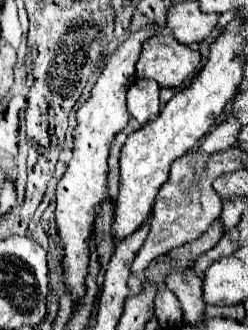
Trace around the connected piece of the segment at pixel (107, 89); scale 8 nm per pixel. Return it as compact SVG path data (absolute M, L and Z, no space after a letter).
M148 23L136 33L130 33L124 43L118 45L114 55L108 59L102 75L92 87L90 99L78 109L78 127L74 131L74 155L68 163L66 173L56 187L56 225L64 245L64 263L70 283L70 297L76 303L84 295L84 277L88 267L88 239L96 219L96 207L106 199L106 175L108 175L108 149L114 135L120 133L130 113L126 109L126 91L136 81L134 67L142 49L142 43L158 33L158 25Z

